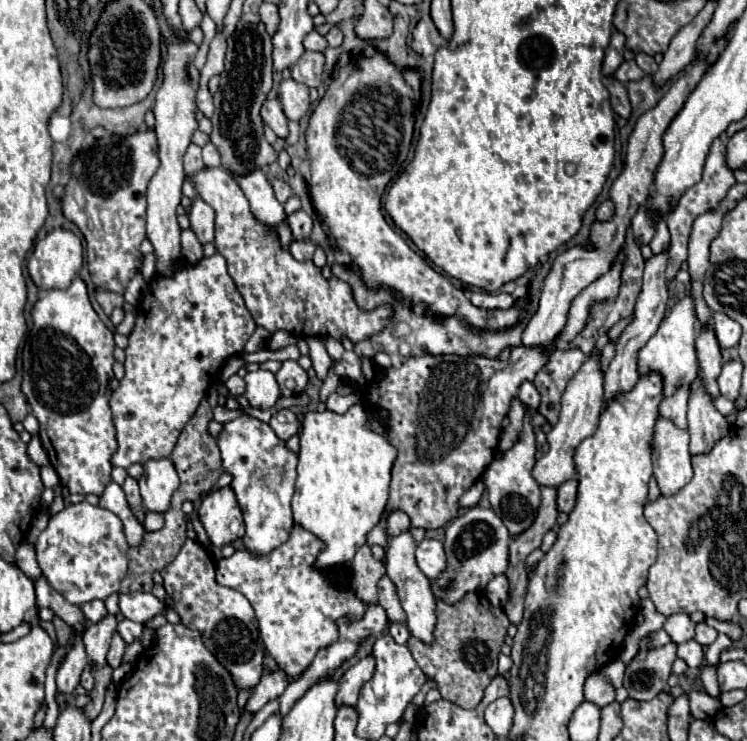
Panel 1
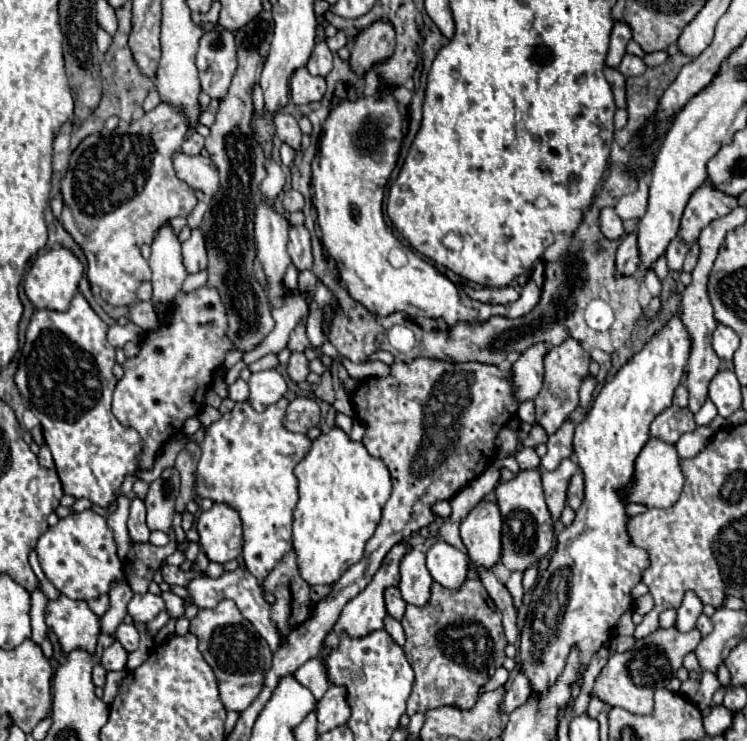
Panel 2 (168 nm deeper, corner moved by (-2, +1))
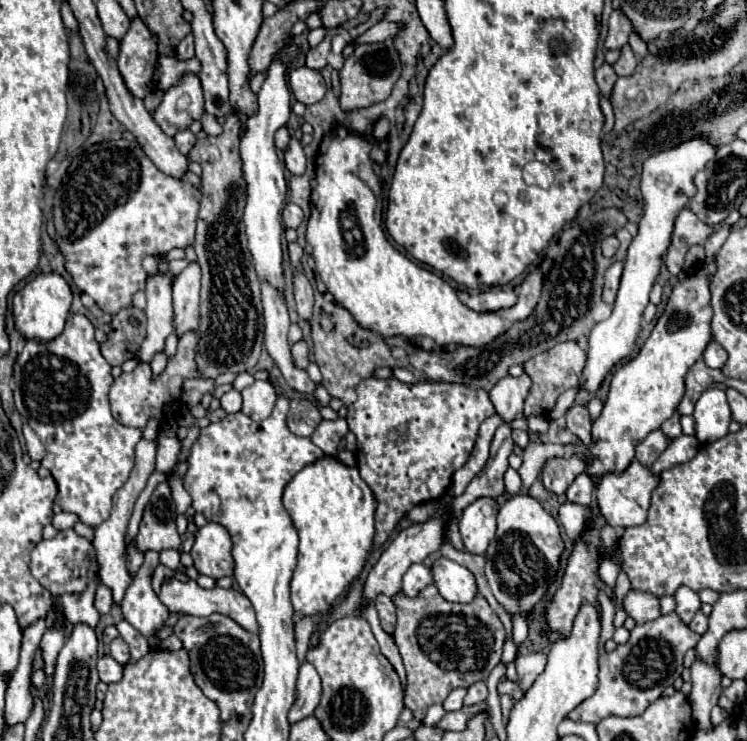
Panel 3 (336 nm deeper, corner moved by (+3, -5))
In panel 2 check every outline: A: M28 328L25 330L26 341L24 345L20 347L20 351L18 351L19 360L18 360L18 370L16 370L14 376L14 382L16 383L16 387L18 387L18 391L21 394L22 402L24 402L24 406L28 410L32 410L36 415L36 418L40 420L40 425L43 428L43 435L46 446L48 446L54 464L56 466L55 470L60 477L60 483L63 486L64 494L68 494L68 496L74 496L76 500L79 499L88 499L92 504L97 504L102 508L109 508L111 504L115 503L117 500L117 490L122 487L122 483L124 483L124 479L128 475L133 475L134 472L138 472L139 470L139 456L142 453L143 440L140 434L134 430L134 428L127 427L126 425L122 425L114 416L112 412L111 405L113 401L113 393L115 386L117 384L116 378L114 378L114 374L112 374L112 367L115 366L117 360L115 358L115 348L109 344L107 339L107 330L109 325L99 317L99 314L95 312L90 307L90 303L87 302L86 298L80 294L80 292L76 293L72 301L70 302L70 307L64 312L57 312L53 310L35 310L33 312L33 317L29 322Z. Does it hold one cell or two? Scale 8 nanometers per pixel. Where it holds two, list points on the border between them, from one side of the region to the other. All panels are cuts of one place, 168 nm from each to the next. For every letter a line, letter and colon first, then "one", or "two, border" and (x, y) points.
A: one

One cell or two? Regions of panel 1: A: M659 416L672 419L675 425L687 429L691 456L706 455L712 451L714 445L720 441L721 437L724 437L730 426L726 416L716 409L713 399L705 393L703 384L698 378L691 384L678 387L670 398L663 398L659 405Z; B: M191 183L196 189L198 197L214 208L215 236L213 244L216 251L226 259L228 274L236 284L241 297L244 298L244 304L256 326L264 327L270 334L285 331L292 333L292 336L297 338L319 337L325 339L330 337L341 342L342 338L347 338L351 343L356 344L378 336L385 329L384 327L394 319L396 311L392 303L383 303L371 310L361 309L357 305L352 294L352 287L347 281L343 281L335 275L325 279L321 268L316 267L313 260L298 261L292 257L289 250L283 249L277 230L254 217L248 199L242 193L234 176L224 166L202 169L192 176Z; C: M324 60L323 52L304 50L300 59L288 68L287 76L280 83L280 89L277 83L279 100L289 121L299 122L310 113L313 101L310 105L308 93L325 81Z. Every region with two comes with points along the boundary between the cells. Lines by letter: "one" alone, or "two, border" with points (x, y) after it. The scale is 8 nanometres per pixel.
A: two, border (691, 384), (686, 411), (687, 428)
B: one
C: two, border (287, 76), (305, 84), (311, 89)

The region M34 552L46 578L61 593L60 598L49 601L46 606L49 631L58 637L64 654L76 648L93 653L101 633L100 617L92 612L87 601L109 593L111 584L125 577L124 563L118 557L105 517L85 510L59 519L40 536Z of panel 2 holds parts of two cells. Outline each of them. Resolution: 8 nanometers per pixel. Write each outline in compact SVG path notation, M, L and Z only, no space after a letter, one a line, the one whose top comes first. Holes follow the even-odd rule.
M92 510L66 516L59 519L54 526L49 526L48 530L40 536L34 552L37 553L39 566L46 578L61 594L71 600L88 601L101 594L107 594L113 582L118 582L125 577L124 563L118 557L117 547L110 528L107 528L106 519Z
M61 594L60 598L48 602L45 621L49 631L51 630L58 637L64 654L76 648L87 649L91 653L95 651L101 633L100 617L92 612L87 601L71 600Z

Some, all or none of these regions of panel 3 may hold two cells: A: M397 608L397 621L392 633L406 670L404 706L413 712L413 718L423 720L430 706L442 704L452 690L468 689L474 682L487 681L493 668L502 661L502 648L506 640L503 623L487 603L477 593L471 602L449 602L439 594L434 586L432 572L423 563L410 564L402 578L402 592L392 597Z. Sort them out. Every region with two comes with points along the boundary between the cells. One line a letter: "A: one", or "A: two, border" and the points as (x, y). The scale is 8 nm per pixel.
A: two, border (432, 583), (429, 583), (413, 597), (409, 597), (401, 592)

